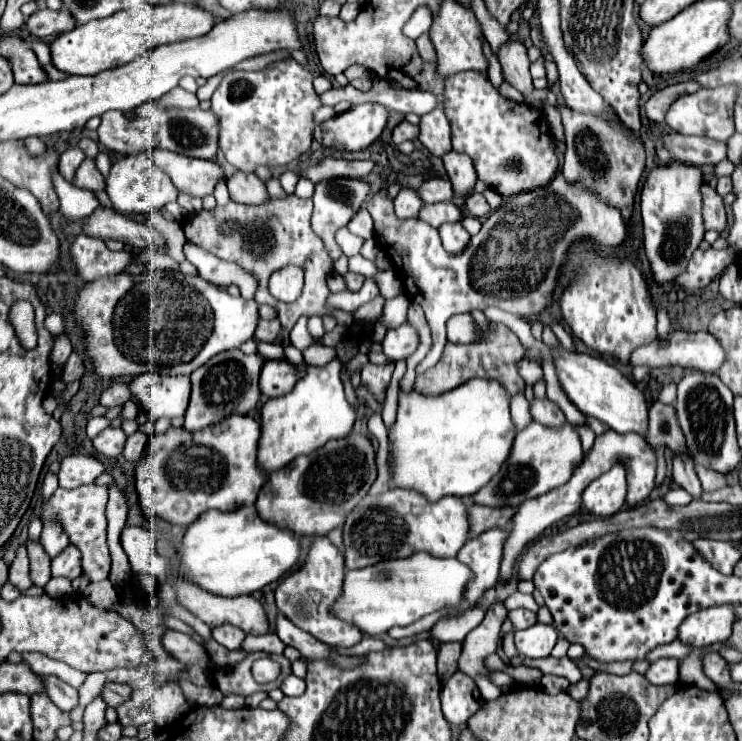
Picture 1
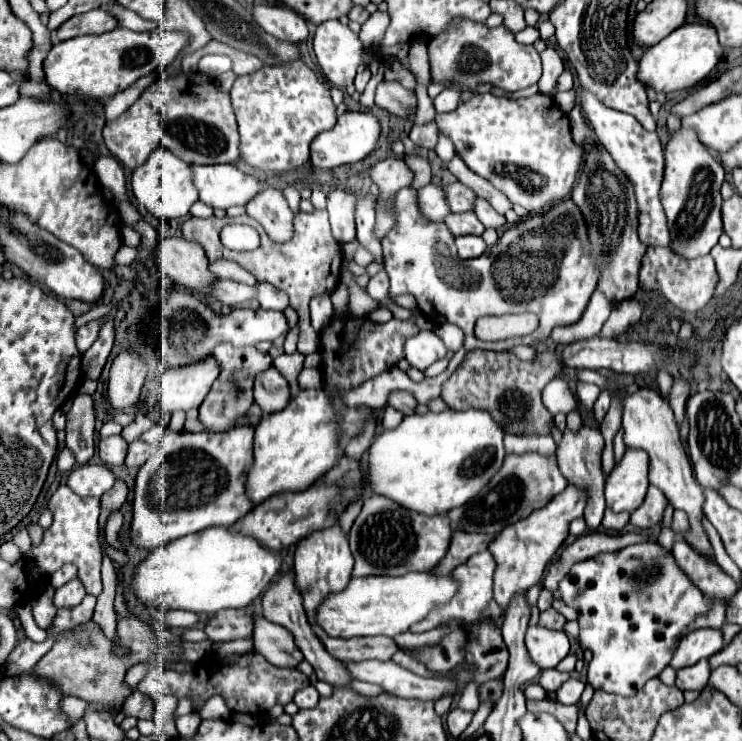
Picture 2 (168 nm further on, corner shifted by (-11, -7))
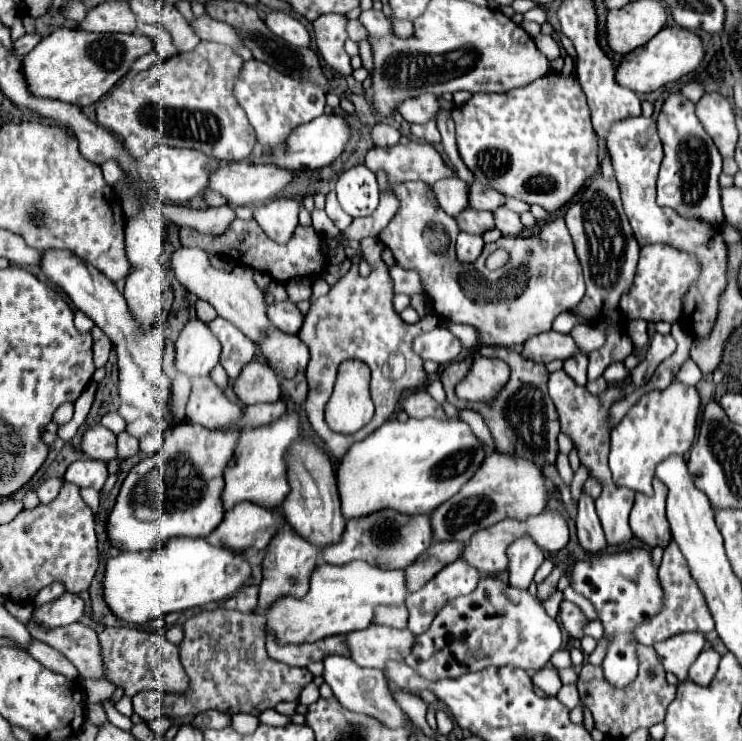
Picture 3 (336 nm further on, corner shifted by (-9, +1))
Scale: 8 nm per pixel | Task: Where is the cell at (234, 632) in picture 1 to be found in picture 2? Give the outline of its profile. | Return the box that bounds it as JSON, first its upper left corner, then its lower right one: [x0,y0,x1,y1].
[205,608,253,640]

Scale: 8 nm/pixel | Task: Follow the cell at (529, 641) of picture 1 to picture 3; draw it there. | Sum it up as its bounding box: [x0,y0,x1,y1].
[405,576,561,680]

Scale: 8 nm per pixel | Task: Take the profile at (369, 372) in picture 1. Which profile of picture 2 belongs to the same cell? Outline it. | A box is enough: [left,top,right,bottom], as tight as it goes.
[389,390,417,414]

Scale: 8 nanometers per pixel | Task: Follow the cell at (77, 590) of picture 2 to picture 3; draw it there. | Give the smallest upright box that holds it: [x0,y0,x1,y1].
[33,592,85,628]

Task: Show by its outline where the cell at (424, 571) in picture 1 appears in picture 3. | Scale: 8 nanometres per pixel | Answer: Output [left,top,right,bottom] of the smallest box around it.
[263,560,407,644]

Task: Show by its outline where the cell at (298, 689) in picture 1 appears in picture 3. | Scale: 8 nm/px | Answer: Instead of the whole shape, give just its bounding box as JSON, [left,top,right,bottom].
[299,682,319,706]

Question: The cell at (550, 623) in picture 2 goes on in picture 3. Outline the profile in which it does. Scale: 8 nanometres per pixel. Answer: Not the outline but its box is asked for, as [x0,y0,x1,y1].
[559,600,587,640]

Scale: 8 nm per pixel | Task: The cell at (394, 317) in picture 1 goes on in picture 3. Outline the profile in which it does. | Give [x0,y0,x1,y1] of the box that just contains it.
[299,238,439,460]

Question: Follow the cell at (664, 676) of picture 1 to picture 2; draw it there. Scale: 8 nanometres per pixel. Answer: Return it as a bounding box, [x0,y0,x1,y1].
[677,660,709,690]

